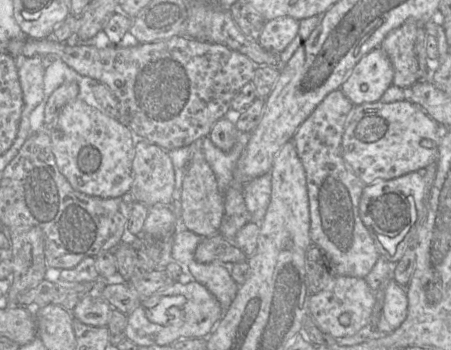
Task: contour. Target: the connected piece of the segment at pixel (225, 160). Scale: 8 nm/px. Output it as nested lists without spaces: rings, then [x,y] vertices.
[[[240,132],[238,139],[231,150],[223,151],[217,147],[209,136],[202,140],[202,149],[207,162],[215,173],[218,188],[224,194],[236,176],[236,166],[246,144],[248,136]]]

